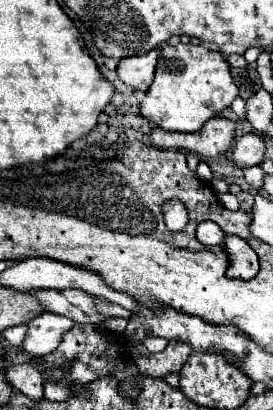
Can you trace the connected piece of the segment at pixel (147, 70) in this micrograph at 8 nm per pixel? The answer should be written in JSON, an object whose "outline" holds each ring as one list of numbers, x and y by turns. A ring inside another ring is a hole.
{"outline":[[154,48,148,54,142,54,142,56,122,58,120,64,118,64,120,80,126,82,128,86,132,86,134,90,146,92,148,86,152,84,158,56,160,56,160,48]]}

